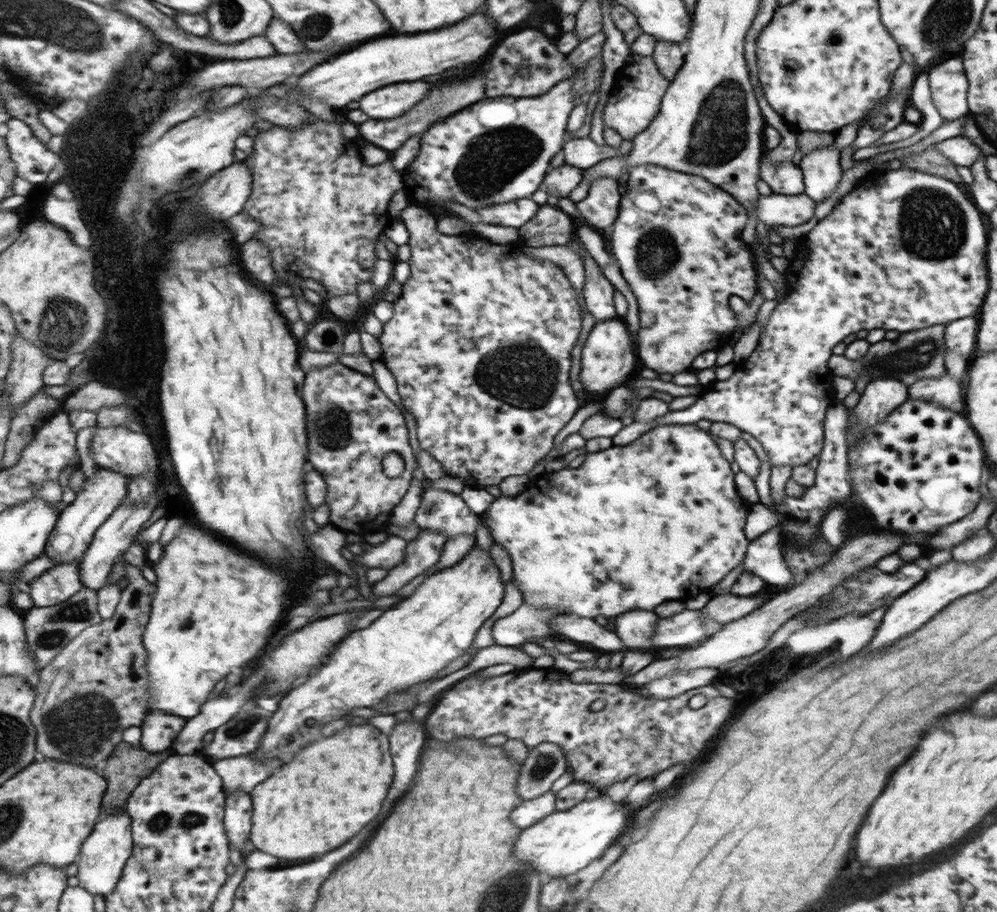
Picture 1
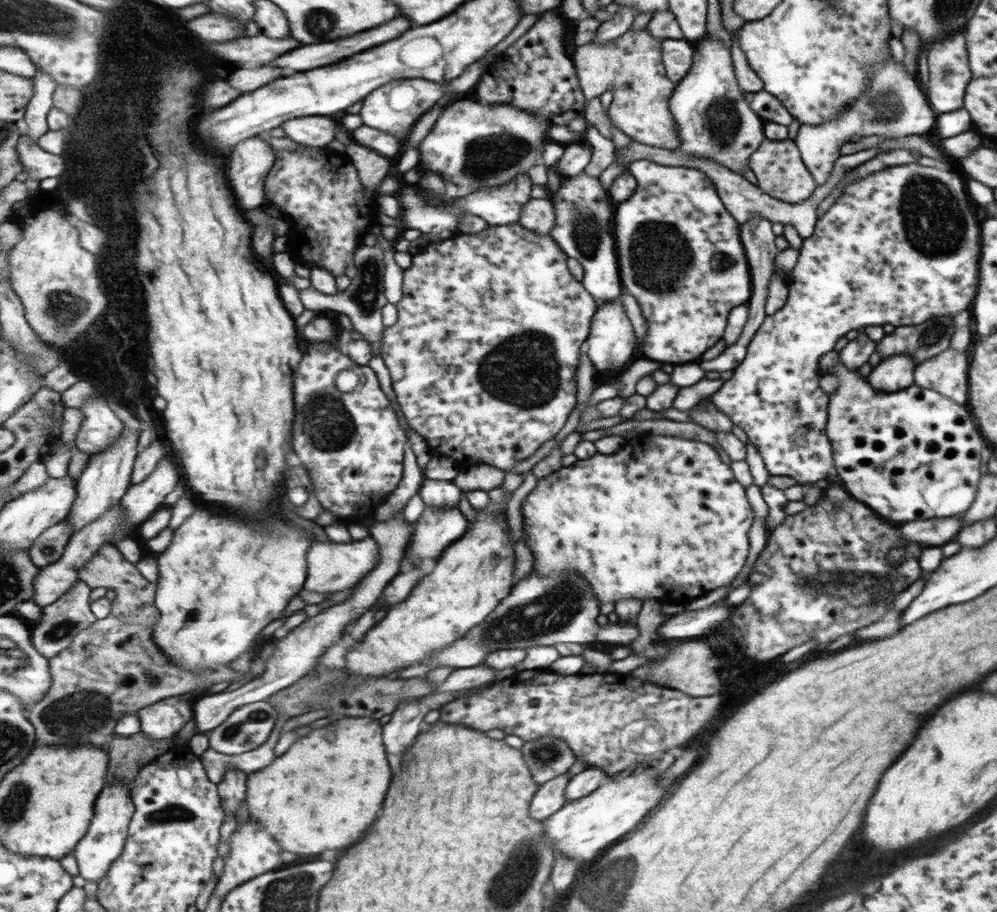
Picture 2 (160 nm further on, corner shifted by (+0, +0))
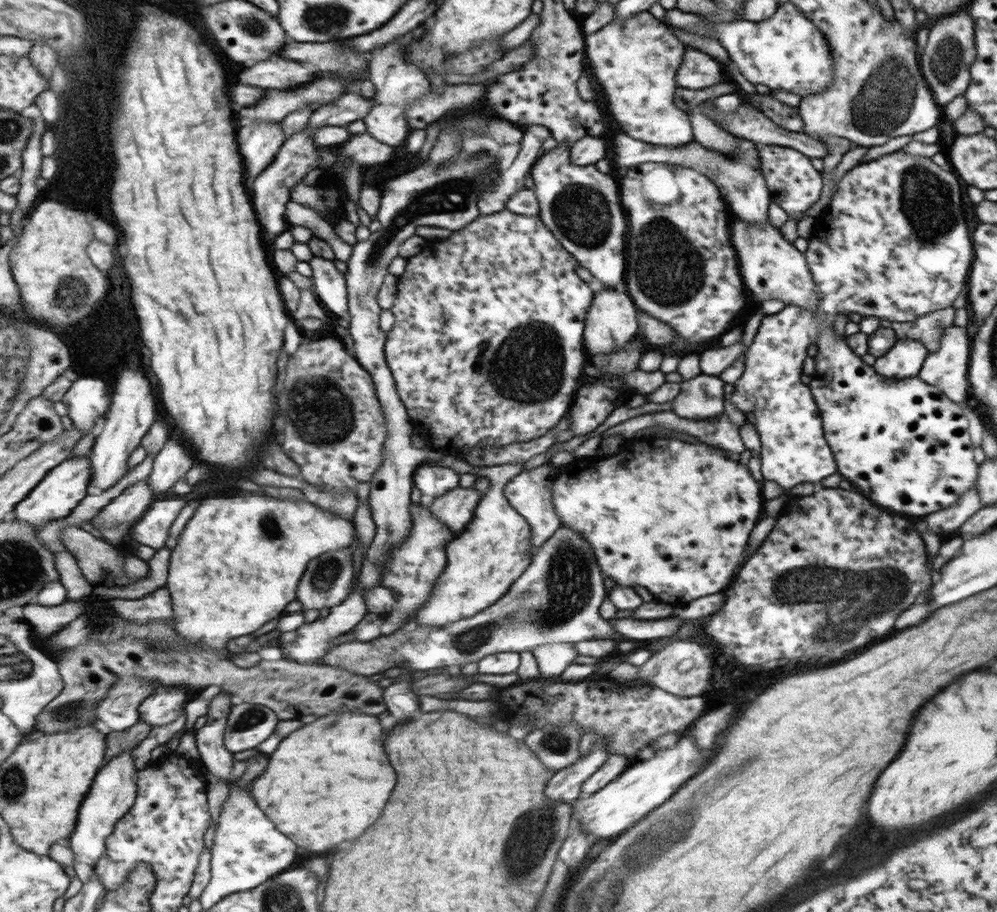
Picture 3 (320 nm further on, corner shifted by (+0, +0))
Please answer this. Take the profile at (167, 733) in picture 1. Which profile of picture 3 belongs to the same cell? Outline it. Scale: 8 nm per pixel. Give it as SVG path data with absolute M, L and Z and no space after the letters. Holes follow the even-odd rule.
M171 687L166 691L153 693L146 698L138 708L141 719L155 726L171 724L181 716L181 710L187 702L187 690L185 688Z

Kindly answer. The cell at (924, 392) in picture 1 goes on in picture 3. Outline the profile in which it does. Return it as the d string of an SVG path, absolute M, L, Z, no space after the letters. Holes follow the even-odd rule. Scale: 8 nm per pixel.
M953 324L947 327L938 338L937 348L926 356L918 376L925 381L925 384L939 388L949 400L959 404L963 403L969 395L967 366L970 358L970 343L967 341L967 337L965 327Z

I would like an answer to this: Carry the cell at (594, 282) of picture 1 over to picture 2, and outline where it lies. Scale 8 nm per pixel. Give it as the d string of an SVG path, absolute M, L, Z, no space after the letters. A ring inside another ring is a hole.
M584 172L574 177L560 177L556 193L547 192L555 205L556 221L552 237L561 245L569 258L577 260L583 269L580 283L600 304L617 301L624 293L617 274L617 258L613 250L613 238L609 234L611 208L598 177Z

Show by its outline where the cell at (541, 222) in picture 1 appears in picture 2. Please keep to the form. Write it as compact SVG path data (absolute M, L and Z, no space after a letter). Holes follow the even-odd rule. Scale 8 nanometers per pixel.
M550 197L532 198L524 204L520 223L540 235L551 235L556 221L555 205Z

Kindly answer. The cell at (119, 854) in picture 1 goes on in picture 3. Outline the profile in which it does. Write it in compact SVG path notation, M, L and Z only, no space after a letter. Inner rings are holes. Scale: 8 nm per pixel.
M131 751L114 756L98 772L97 778L92 784L91 792L81 803L77 826L69 840L70 849L75 856L81 856L81 860L85 864L95 868L103 856L107 854L108 836L114 834L119 820L123 819L136 803L139 794L139 774L140 770L135 766L135 757L133 758Z

